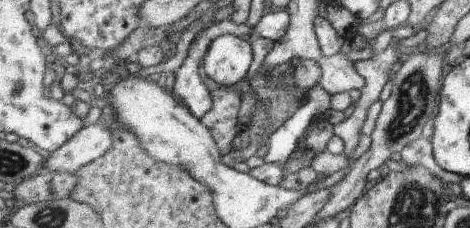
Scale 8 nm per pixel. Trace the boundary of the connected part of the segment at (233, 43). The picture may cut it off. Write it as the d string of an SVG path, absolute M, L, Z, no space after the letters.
M235 34L216 39L204 63L206 73L221 86L239 87L255 61L252 43Z

